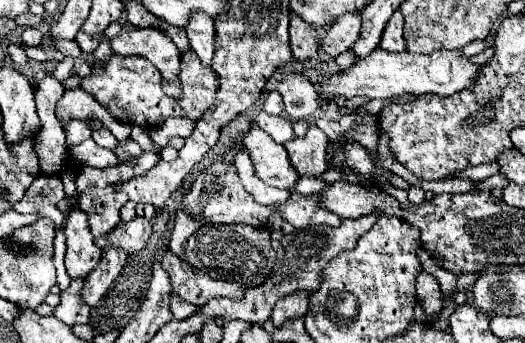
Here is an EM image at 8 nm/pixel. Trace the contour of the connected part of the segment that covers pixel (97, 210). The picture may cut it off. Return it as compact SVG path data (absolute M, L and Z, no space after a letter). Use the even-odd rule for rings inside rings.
M112 185L104 189L86 189L78 197L78 209L86 213L94 237L106 235L120 221L120 209L128 201L124 193L116 193Z

